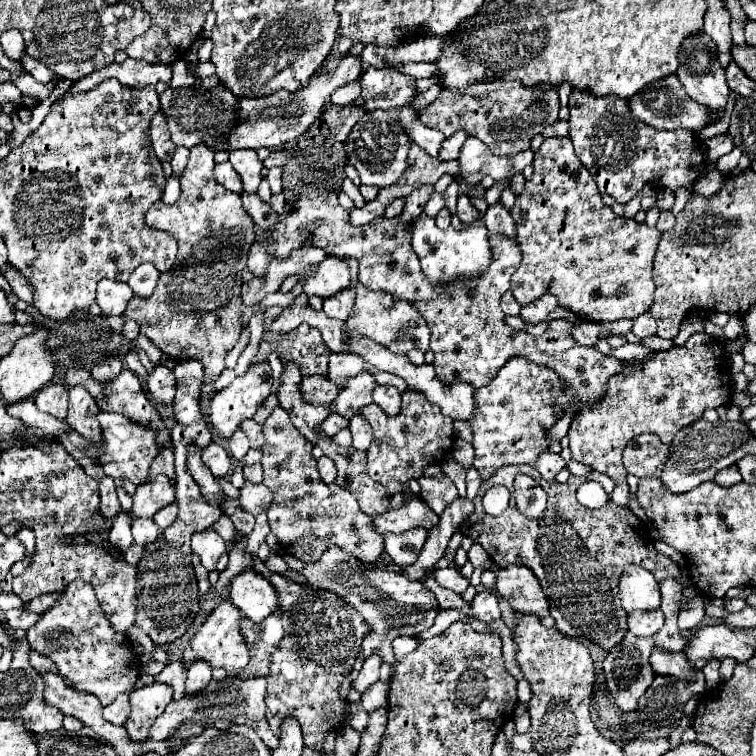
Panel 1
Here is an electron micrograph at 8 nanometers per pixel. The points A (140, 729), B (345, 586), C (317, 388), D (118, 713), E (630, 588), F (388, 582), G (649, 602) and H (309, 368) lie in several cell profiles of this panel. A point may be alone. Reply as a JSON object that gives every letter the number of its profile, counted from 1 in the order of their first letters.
{"A":1,"B":2,"C":3,"D":4,"E":5,"F":2,"G":5,"H":6}

